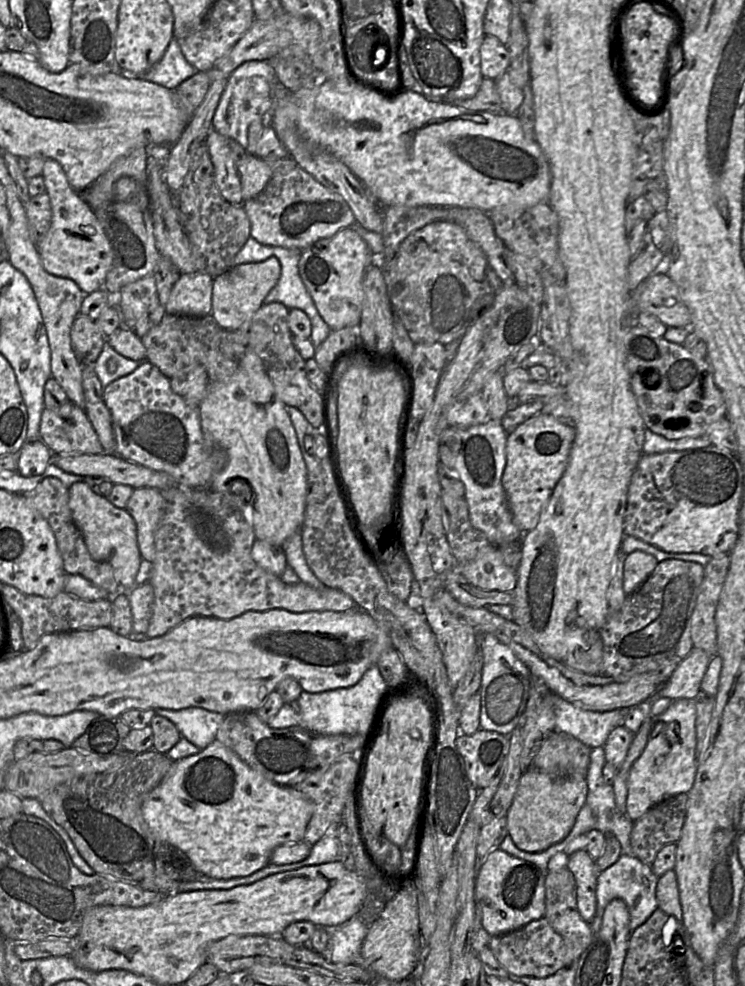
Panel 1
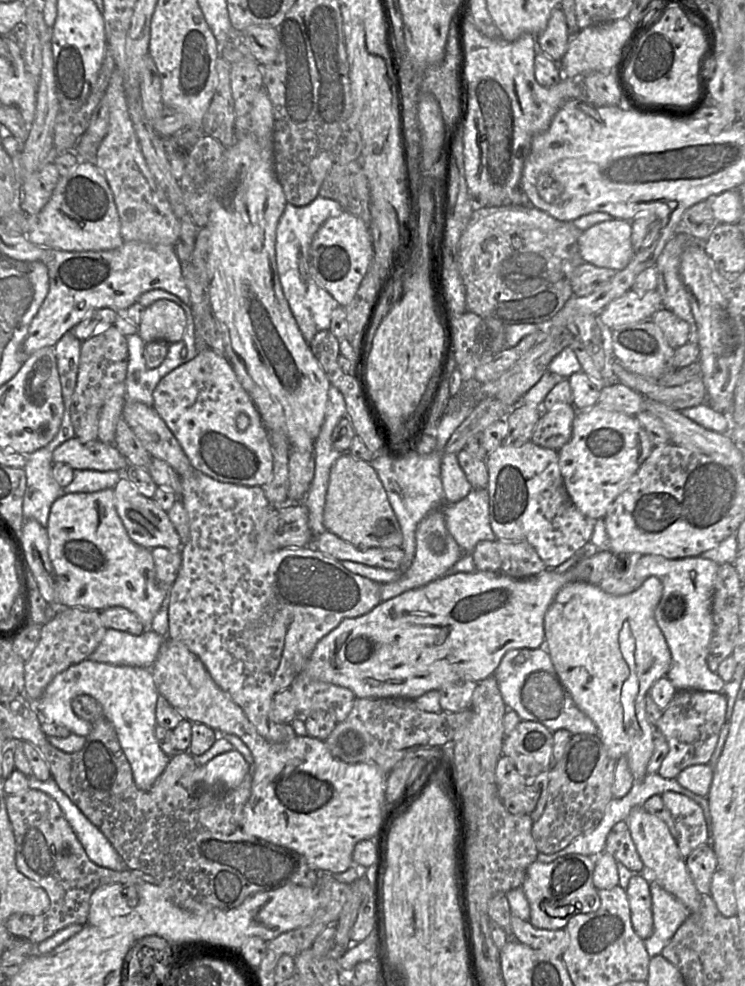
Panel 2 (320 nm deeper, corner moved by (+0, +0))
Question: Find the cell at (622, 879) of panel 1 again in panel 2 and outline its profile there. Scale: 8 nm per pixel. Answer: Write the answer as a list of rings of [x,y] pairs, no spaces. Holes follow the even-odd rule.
[[[657,881],[649,882],[649,887],[654,927],[651,936],[644,940],[644,945],[649,956],[653,957],[661,954],[690,912]]]

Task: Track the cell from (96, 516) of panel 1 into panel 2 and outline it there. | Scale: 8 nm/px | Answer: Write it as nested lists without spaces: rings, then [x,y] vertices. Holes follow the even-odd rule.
[[[125,477],[119,479],[113,490],[116,511],[129,537],[136,544],[149,549],[165,547],[170,550],[180,549],[184,545],[169,519],[167,511],[160,508],[153,498],[143,496],[135,485]]]

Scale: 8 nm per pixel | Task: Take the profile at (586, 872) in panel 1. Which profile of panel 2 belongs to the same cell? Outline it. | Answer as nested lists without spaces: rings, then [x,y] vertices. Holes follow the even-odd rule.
[[[634,874],[626,887],[631,912],[631,923],[635,933],[643,940],[653,932],[653,912],[649,882]]]

